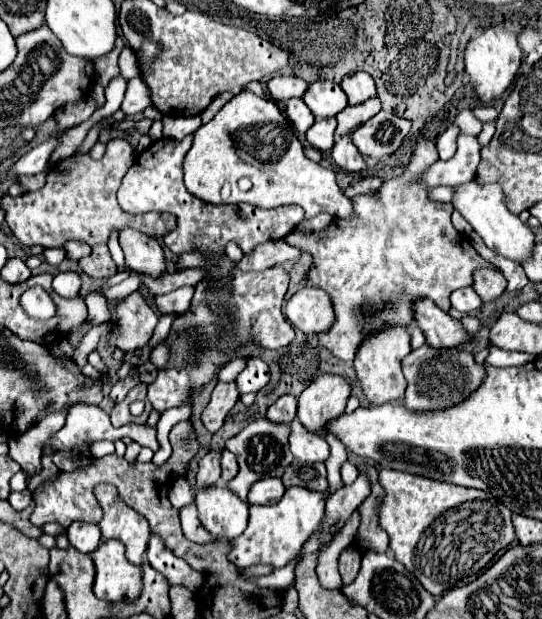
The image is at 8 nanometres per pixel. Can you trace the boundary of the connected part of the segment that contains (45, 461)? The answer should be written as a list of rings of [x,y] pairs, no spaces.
[[[42,456],[42,471],[36,475],[36,477],[32,478],[30,484],[28,486],[28,490],[31,494],[34,494],[35,489],[44,481],[51,478],[55,474],[59,472],[59,469],[56,467],[54,462],[52,461],[51,456]]]

